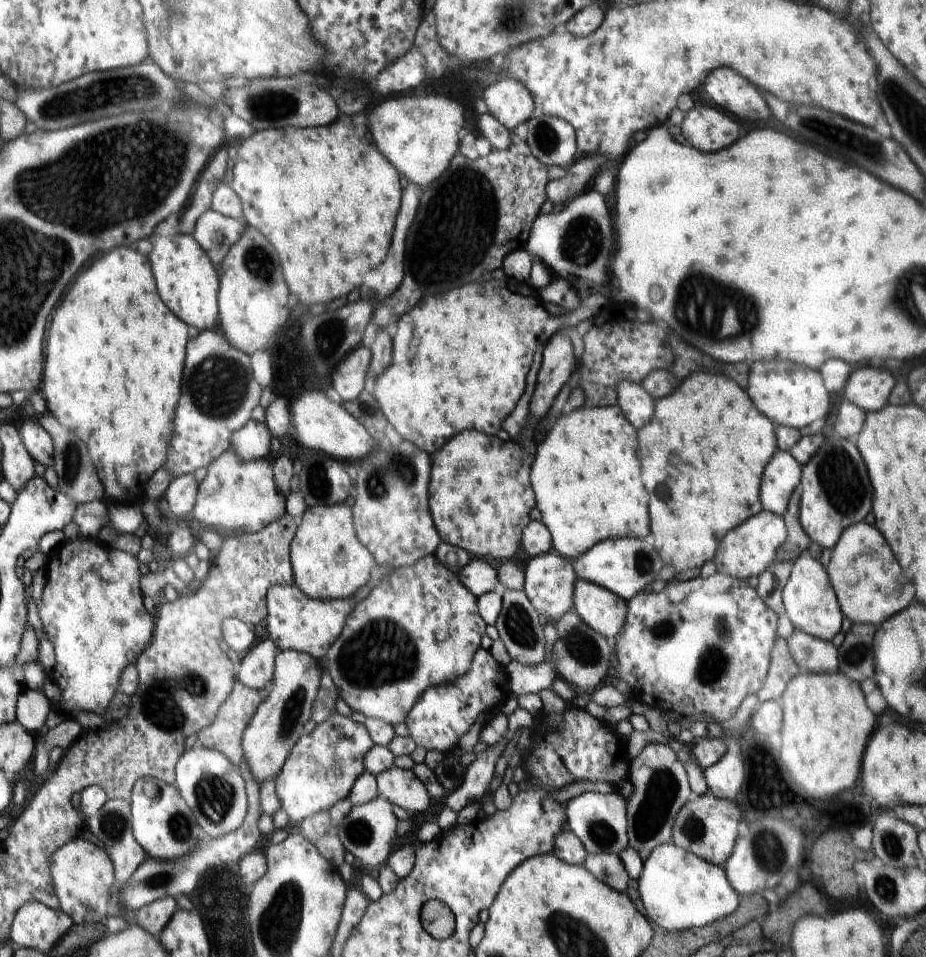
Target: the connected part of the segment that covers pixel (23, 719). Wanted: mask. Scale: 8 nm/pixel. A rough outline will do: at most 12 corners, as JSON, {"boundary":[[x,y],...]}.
{"boundary":[[26,689],[19,721],[33,734],[45,727],[56,704]]}

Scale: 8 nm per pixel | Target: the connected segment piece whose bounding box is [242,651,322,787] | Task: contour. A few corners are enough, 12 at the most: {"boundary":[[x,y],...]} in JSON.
{"boundary":[[279,651],[243,732],[260,786],[283,770],[314,714],[322,668]]}

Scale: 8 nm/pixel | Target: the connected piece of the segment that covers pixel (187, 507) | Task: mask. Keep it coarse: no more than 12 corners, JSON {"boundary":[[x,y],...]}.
{"boundary":[[193,473],[180,475],[166,498],[178,520],[192,519],[197,486]]}

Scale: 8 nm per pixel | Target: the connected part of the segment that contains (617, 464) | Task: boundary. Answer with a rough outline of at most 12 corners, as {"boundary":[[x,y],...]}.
{"boundary":[[569,409],[531,481],[560,556],[650,534],[636,430]]}

